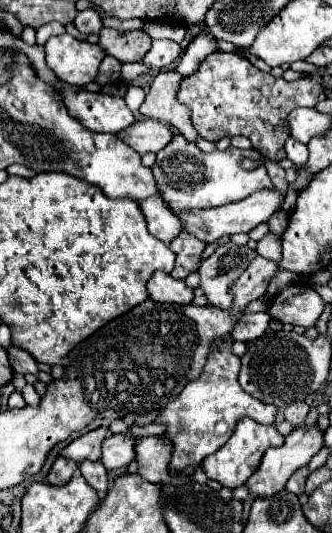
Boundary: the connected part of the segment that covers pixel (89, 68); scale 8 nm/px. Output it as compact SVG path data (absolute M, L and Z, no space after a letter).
M70 34L52 36L46 42L46 64L50 70L72 86L86 86L96 80L100 62L106 52L98 44L80 42Z

